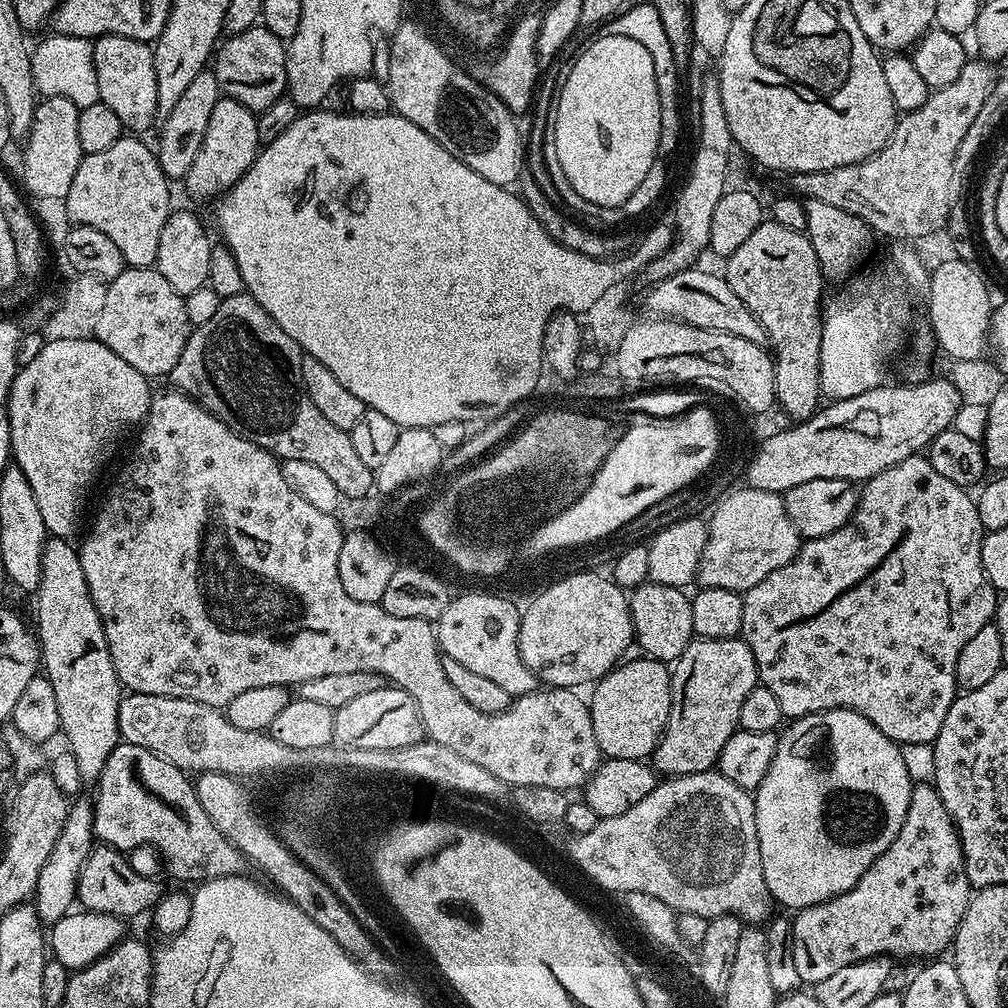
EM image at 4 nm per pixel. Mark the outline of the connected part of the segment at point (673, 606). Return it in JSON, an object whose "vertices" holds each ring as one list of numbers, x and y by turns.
{"vertices":[[645,582,631,589,628,597,635,643,645,657,675,662,694,639,694,614,689,593,683,588]]}

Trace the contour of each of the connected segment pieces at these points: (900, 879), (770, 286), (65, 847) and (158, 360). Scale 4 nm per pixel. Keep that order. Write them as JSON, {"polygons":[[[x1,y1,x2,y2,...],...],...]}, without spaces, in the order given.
{"polygons":[[[928,782,917,783,912,789,910,808,906,810,906,820,902,822,902,830,898,830,898,838,890,842,888,849,872,863,866,874,862,874,862,878,858,878,856,885,826,902,799,909,791,917,794,963,801,981,814,986,822,982,822,978,842,970,842,966,869,960,871,956,939,957,943,953,940,951,955,941,973,895,974,889,966,878,964,851,956,824,935,787]],[[770,218,760,221,760,225,734,250,732,256,727,257,728,272,726,279,730,290,750,306,754,318,762,322,768,335,771,355,774,357,776,373,774,386,776,387,776,404,788,416,793,416,793,421,812,419,822,404,820,391,820,351,822,350,822,330,824,318,822,305,825,303,824,284,826,277,820,268,818,254,814,254,814,246,809,242,807,235,798,230,789,230,786,226,778,226]],[[77,799,68,809,68,817,62,826,62,834,58,834,58,842,54,842,54,850,50,850,50,858,46,858,46,866,42,866,42,874,38,874,38,882,34,893,36,913,44,926,58,922,58,918,68,915,77,903,76,883,80,877,82,866,94,847,92,830,93,805]],[[125,267,122,274,107,281,106,302,102,302,95,339,101,340,118,358,130,362,144,376,167,377,178,362,190,335,184,297,162,278,155,267]]]}

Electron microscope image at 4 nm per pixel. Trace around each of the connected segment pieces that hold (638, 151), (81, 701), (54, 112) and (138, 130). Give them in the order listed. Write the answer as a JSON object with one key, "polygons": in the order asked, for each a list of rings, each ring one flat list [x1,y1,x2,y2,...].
{"polygons":[[[617,34,614,36,597,35,598,38,585,50,584,53,577,55,567,69,564,82,560,86,560,95,556,97,556,125,554,126,554,164,560,167,559,175,566,182,570,182,573,193,581,196,588,204,593,204,596,210,602,208,619,209,638,190,638,185,642,183,642,178,650,174,650,166,658,162,660,152,660,99,658,98,658,86,654,78,654,61,650,58,650,50,642,46,642,42,634,42,634,38]],[[50,538,45,542,44,549,42,550,42,578,40,579,40,585,37,586,34,593,34,599,36,599,36,624,34,620,34,631,38,637,38,643,40,646,42,672,43,675,48,677,50,686,54,686,54,698,58,698,60,732,62,733,62,736,65,736,65,738,68,739,68,744,66,744,67,751,72,752,74,758,78,758,78,771,84,781,99,781,102,770,106,766,106,758,116,749,116,745,121,743,122,740,118,724,118,710,122,699,122,685,120,680,116,677,114,662,110,658,110,650,108,649,108,643,106,642,104,627,100,621,98,610,90,598,90,590,86,586,86,574,82,574,82,562,80,561,80,554,75,543,72,544,72,542,69,542,64,538]],[[46,96,37,103,34,110,32,125,28,131,26,139,23,141,24,147,24,184,23,187,33,192,36,196,41,196,44,200,63,201,64,195,70,190,70,182,74,182,74,174,78,171,80,160,85,156,82,146,78,146,78,114,80,109,70,102,70,98,61,96]],[[101,36,92,45,92,61,96,67,100,103,118,114,121,125,129,133,144,134,158,118,158,82,154,78,152,48,143,40,131,40,125,36]]]}

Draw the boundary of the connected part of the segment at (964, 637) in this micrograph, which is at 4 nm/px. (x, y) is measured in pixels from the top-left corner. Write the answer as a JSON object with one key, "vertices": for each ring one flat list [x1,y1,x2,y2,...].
{"vertices":[[927,455,911,456,882,470,882,474,874,474,874,478,866,481,863,488,856,502,856,512,841,528,822,538,804,540,792,561,762,578,758,586,743,593,740,636,746,646,750,646,750,654,754,654,760,675,759,683,770,690,774,698,778,698,778,706,782,706,785,718,845,708,870,718,870,722,874,722,874,726,878,726,878,730,882,730,882,734,886,734,886,738,895,744,931,745,938,738,938,730,942,730,942,722,946,722,946,710,950,710,958,695,958,654,962,654,962,646,966,646,966,642,970,642,970,638,974,638,982,626,993,623,996,615,998,592,986,578,982,566,982,542,986,533,978,518,975,499,971,495,968,497,969,493,965,489,950,482,950,478,942,478,942,474,938,474,938,470,934,470,928,461]]}

